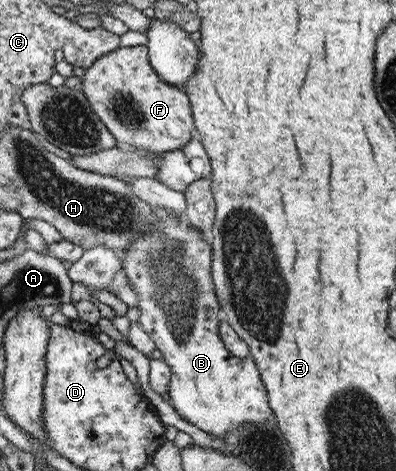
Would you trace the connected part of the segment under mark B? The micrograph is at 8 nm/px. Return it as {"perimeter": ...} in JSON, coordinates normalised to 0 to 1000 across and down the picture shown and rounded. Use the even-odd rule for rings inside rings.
{"perimeter":[[[384,435],[402,461],[404,488],[348,501],[323,518],[306,552],[306,580],[321,586],[333,614],[348,626],[341,652],[354,656],[351,686],[369,711],[389,724],[417,769],[429,777],[424,837],[442,873],[465,890],[535,926],[563,930],[621,896],[664,900],[687,877],[674,847],[674,826],[636,758],[598,760],[576,745],[551,709],[556,648],[540,616],[533,582],[538,531],[513,495],[455,461],[414,442]]]}

